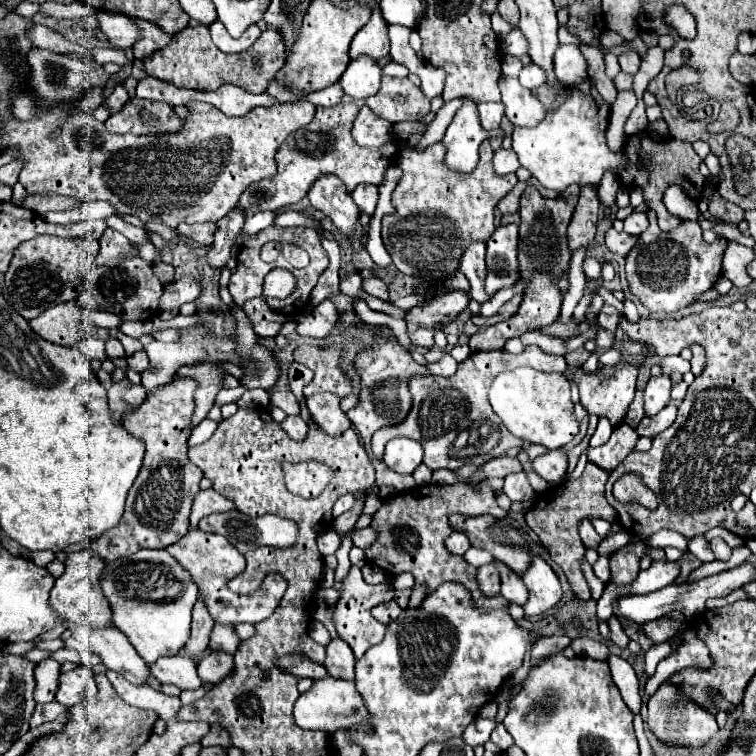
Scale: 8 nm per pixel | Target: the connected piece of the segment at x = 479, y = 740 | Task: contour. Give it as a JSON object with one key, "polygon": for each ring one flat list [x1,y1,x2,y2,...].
{"polygon":[[478,717,476,721,472,721,468,727,466,727,466,733,462,735,464,741,472,747,476,745,484,745,488,739,490,739,490,733,494,731,494,727,498,725,496,719,482,719]]}

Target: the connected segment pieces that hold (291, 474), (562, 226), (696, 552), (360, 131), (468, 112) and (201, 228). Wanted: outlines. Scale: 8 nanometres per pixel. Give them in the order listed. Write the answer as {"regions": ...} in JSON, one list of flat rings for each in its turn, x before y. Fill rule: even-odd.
{"regions":[[[304,461,304,463,284,463,284,481,286,489,300,497,316,497,330,482,333,472,320,461]],[[570,185,570,189,566,189,566,193,562,193,556,199,544,199,536,187,528,187,522,193,522,199,520,199,522,223,520,223,518,249,520,249,522,279,530,279,530,285,524,289,524,301,516,315,512,315,508,321,486,327,484,331,478,331,470,337,468,345,472,351,504,349,504,341,512,337,520,337,524,331,530,331,530,329,548,327,558,319,562,295,558,293,558,287,554,285,554,277,558,277,558,273,568,269,570,255,566,245,566,227,574,213,578,193,580,193,578,185]],[[694,537,690,543,688,543,688,551,702,561,702,563,708,563,715,560,714,554,708,554,710,551,709,543,704,537]],[[362,105,356,123,354,123,354,139,362,147,378,147,384,145,394,137,392,133,392,123,378,117,370,107]],[[470,99,464,101,462,109,456,113,452,123,448,125,444,133,444,145,446,145,446,155,444,155,444,165,450,171,456,173,472,173,474,167,478,165,478,147,484,139,490,137,504,137,501,129,496,131,484,131,480,127,480,117,476,111,476,103]],[[206,221,206,223,194,223,194,225,178,225,176,227,180,235,192,239,194,243,202,243,202,245,212,245,214,241,214,231,216,231,216,223,214,221]]]}

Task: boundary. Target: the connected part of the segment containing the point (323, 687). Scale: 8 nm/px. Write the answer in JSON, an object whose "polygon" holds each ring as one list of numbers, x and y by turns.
{"polygon":[[330,675,322,681,316,681,310,691,300,695,294,707,294,721,302,729,322,729,326,733,334,733,336,729,346,729,362,719,370,719,370,715,366,713,366,707,362,705,362,697,358,697,354,683,338,681]]}

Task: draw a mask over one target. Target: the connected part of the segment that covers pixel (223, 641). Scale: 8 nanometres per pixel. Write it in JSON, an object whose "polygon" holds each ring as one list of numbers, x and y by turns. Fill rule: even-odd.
{"polygon":[[214,625,212,635,210,635,210,649,222,649,234,655,234,649,238,647,240,639,234,633,234,629,230,625]]}

